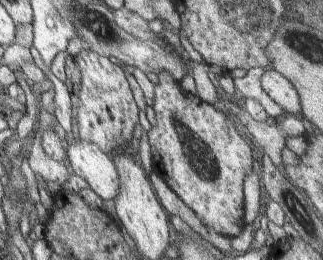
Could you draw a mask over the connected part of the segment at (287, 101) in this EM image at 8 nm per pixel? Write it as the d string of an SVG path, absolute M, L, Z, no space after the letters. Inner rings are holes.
M276 69L266 70L264 72L261 76L261 87L286 114L290 113L300 116L301 106L297 90Z

